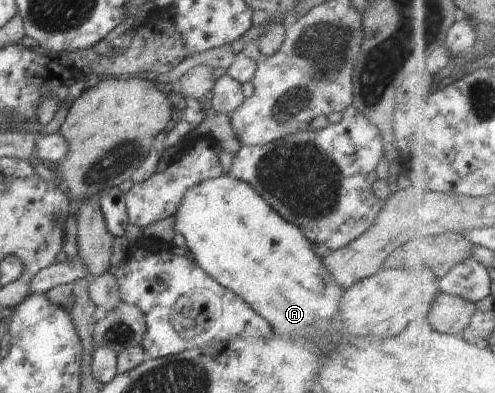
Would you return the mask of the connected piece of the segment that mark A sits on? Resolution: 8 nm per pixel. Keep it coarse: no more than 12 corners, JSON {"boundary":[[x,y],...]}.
{"boundary":[[230,174],[174,216],[194,261],[278,336],[324,337],[346,290]]}

